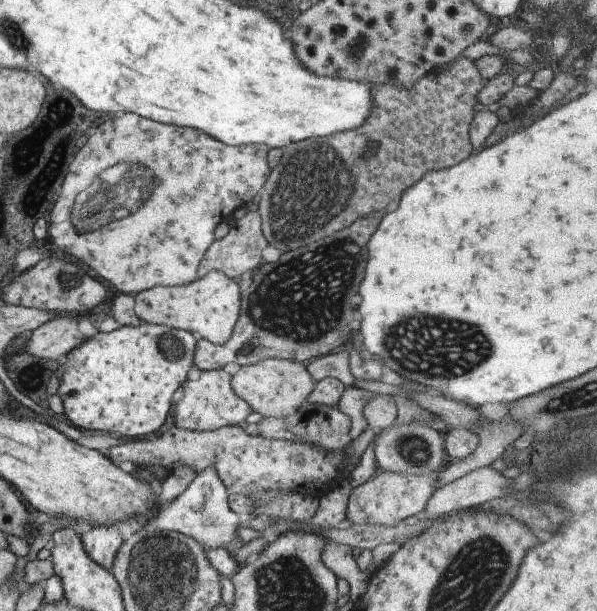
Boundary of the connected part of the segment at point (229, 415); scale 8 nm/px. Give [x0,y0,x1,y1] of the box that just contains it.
[174,368,251,432]

